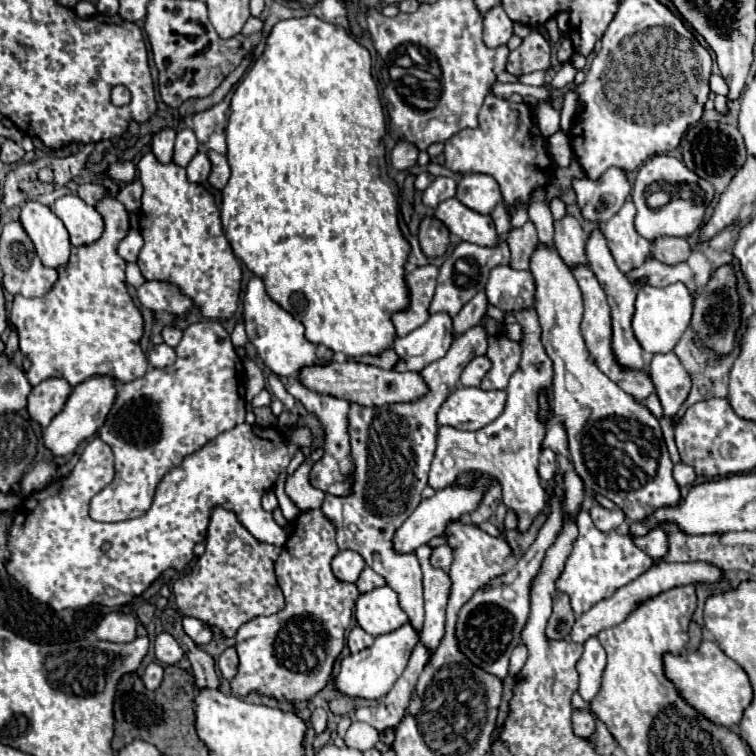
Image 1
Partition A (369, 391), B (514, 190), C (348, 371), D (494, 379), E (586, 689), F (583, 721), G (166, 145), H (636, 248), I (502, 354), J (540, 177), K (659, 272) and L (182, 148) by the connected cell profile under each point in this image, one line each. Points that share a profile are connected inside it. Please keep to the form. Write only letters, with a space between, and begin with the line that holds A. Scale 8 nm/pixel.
A C
B J
D I
E
F
G
H
K
L

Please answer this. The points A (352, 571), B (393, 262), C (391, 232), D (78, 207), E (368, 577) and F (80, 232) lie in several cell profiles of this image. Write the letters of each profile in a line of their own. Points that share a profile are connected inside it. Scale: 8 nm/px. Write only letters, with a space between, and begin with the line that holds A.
A
B C
D F
E

